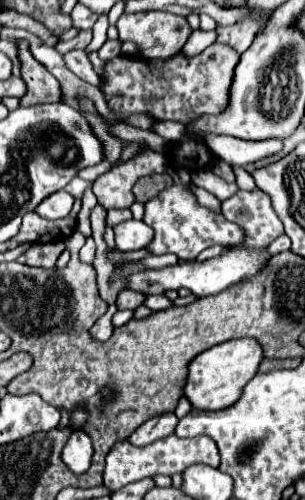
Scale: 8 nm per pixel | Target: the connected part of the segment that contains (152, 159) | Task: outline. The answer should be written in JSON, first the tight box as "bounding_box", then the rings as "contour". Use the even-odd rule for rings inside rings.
{"bounding_box":[93,148,167,210],"contour":[[[151,148],[141,150],[133,158],[129,158],[125,164],[111,168],[109,172],[101,174],[93,182],[93,192],[99,200],[99,204],[105,210],[111,208],[129,208],[135,202],[135,196],[131,192],[133,184],[147,174],[165,172],[167,158]]]}

